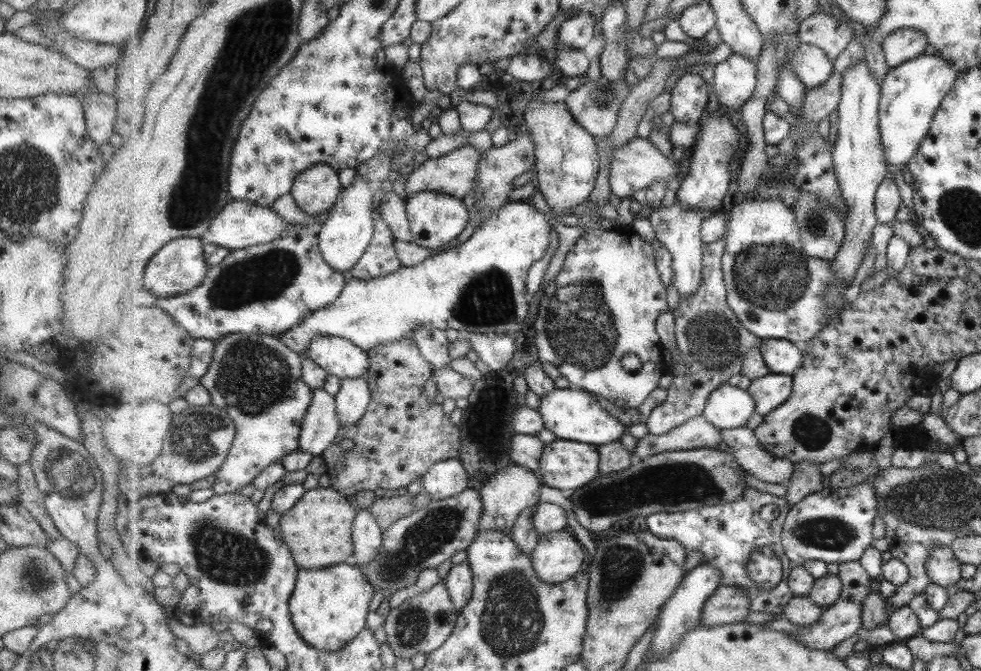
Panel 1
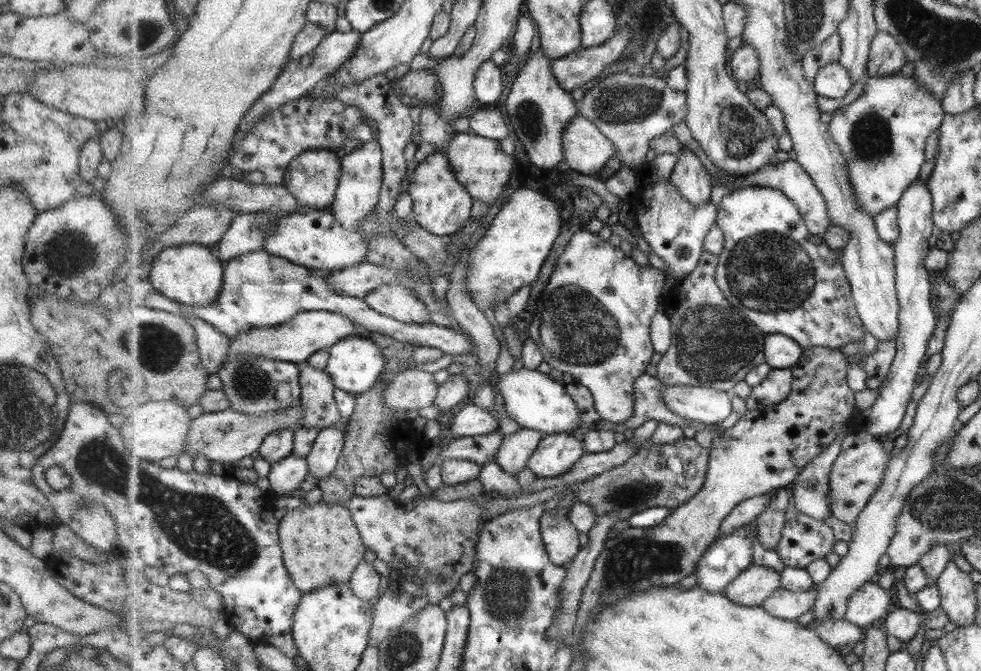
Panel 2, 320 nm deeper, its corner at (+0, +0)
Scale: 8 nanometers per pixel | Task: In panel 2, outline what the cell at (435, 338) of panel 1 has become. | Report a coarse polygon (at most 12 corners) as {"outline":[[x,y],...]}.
{"outline":[[381,285],[364,299],[405,324],[431,324],[426,304],[405,285]]}

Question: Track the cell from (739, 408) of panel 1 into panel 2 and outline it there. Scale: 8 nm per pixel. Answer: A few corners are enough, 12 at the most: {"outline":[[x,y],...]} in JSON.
{"outline":[[665,385],[677,416],[719,425],[734,411],[731,393]]}

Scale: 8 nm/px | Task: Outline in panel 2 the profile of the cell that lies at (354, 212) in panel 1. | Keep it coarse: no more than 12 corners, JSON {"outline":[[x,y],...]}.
{"outline":[[376,140],[344,151],[336,219],[357,231],[384,186]]}

